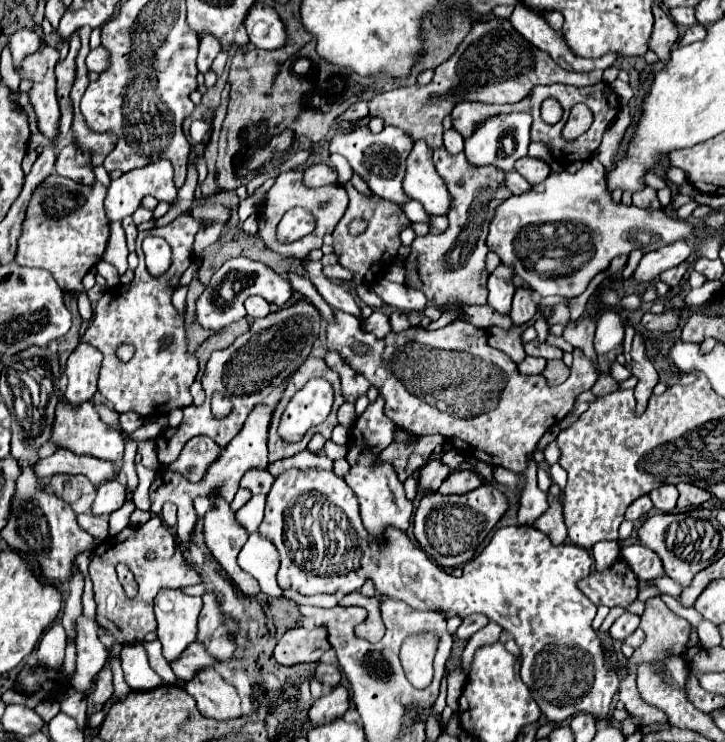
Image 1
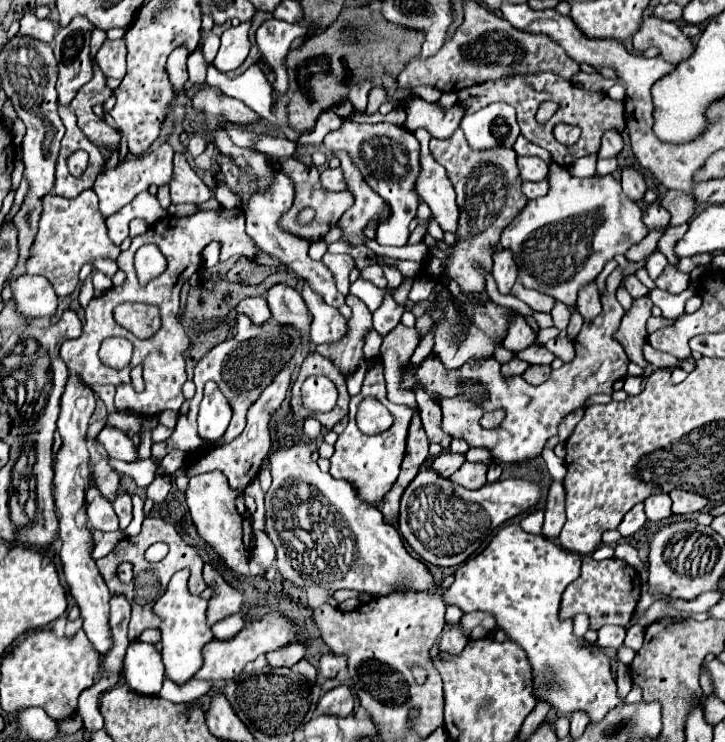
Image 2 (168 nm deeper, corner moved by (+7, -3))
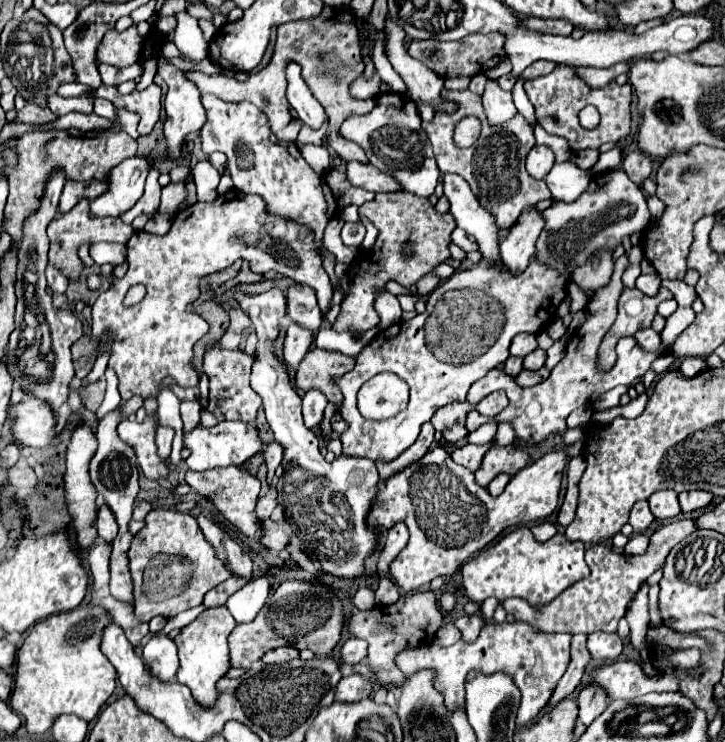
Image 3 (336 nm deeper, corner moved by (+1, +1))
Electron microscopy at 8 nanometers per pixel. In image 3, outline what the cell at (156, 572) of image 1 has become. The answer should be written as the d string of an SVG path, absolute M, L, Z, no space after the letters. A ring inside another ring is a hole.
M155 508L147 516L147 526L131 544L131 576L135 616L149 622L153 616L173 618L183 610L203 604L203 596L217 584L231 578L231 570L217 558L215 548L205 540L191 514L173 508Z

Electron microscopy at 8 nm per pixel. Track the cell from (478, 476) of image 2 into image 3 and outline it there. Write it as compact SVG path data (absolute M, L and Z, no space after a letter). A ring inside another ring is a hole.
M515 444L493 446L483 458L483 468L475 472L475 480L477 484L487 486L497 474L505 472L509 476L515 476L519 470L523 470L529 464L531 464L531 456L525 450L517 448Z

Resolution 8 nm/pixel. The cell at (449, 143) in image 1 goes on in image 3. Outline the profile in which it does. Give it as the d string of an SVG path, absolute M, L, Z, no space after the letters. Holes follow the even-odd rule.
M385 20L385 54L397 74L407 84L407 94L415 102L427 102L433 108L453 110L455 104L443 104L439 100L439 92L443 88L443 76L435 74L431 68L427 68L423 62L409 56L405 48L405 32L399 28L393 20Z

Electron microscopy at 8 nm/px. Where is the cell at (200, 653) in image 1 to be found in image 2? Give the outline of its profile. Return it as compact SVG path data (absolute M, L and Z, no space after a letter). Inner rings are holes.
M269 612L263 620L259 622L253 622L251 626L243 628L233 640L229 642L217 642L217 640L211 640L209 644L203 646L203 666L199 668L199 672L195 674L197 680L213 680L213 682L221 682L225 678L233 678L235 674L239 674L247 662L255 660L259 654L265 654L265 652L271 652L271 650L277 650L289 642L295 642L299 640L297 636L297 628L283 616L279 616L277 612Z

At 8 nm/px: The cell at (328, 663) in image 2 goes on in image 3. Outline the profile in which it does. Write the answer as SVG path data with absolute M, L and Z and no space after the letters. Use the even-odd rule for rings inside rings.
M349 638L343 648L341 648L341 658L343 662L355 666L359 664L363 658L367 656L367 642L365 640L359 640L359 638Z

